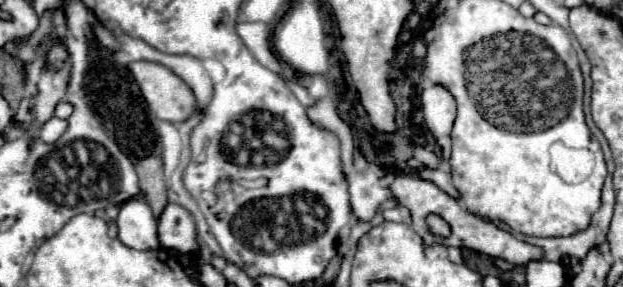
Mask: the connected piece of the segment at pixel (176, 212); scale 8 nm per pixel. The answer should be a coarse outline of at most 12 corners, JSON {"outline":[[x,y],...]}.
{"outline":[[167,204],[159,218],[159,244],[199,254],[193,214]]}

